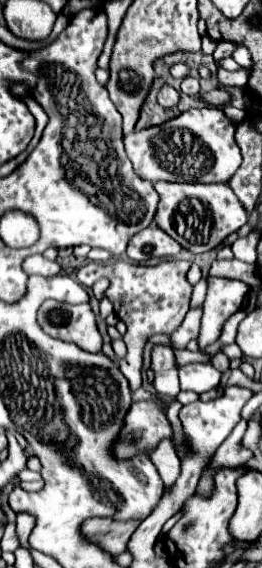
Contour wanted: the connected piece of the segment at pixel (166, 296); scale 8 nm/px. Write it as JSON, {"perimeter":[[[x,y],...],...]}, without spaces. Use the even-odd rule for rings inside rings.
{"perimeter":[[[163,261],[155,266],[143,266],[141,264],[109,263],[103,265],[103,275],[109,279],[109,289],[105,291],[105,297],[113,303],[115,315],[127,325],[127,333],[123,335],[123,341],[127,345],[127,355],[119,361],[121,373],[127,377],[131,391],[141,387],[141,369],[143,369],[143,347],[151,335],[167,333],[171,335],[181,321],[185,319],[189,311],[189,299],[191,299],[191,285],[187,283],[187,271],[191,267],[191,261]]]}

